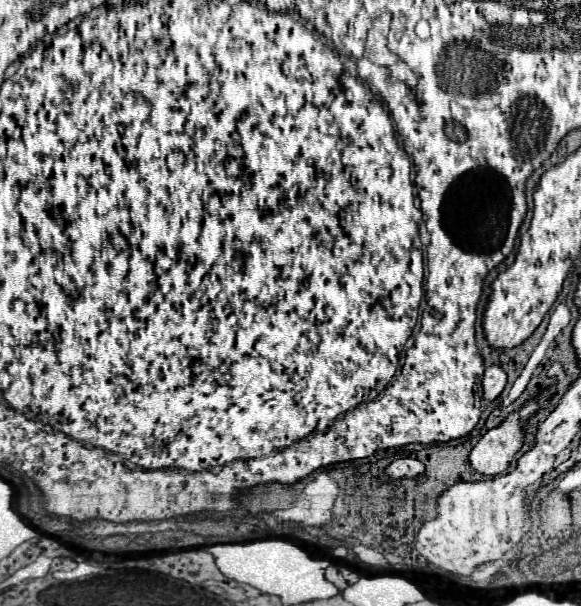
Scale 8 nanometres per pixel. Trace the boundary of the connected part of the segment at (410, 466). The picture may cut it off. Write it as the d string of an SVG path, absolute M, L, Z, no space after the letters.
M400 458L386 468L386 474L388 478L416 478L422 474L422 462L414 458Z

